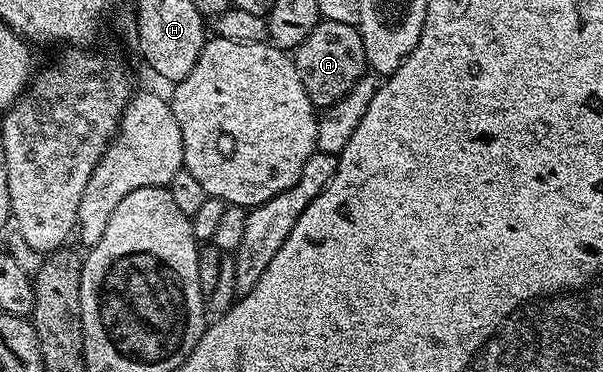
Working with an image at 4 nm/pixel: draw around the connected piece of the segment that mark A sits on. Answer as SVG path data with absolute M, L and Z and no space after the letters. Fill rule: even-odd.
M321 20L318 26L293 50L294 66L300 71L300 83L304 83L304 91L308 91L308 99L319 110L335 105L367 72L368 66L364 55L364 43L357 28L348 23L332 23Z

